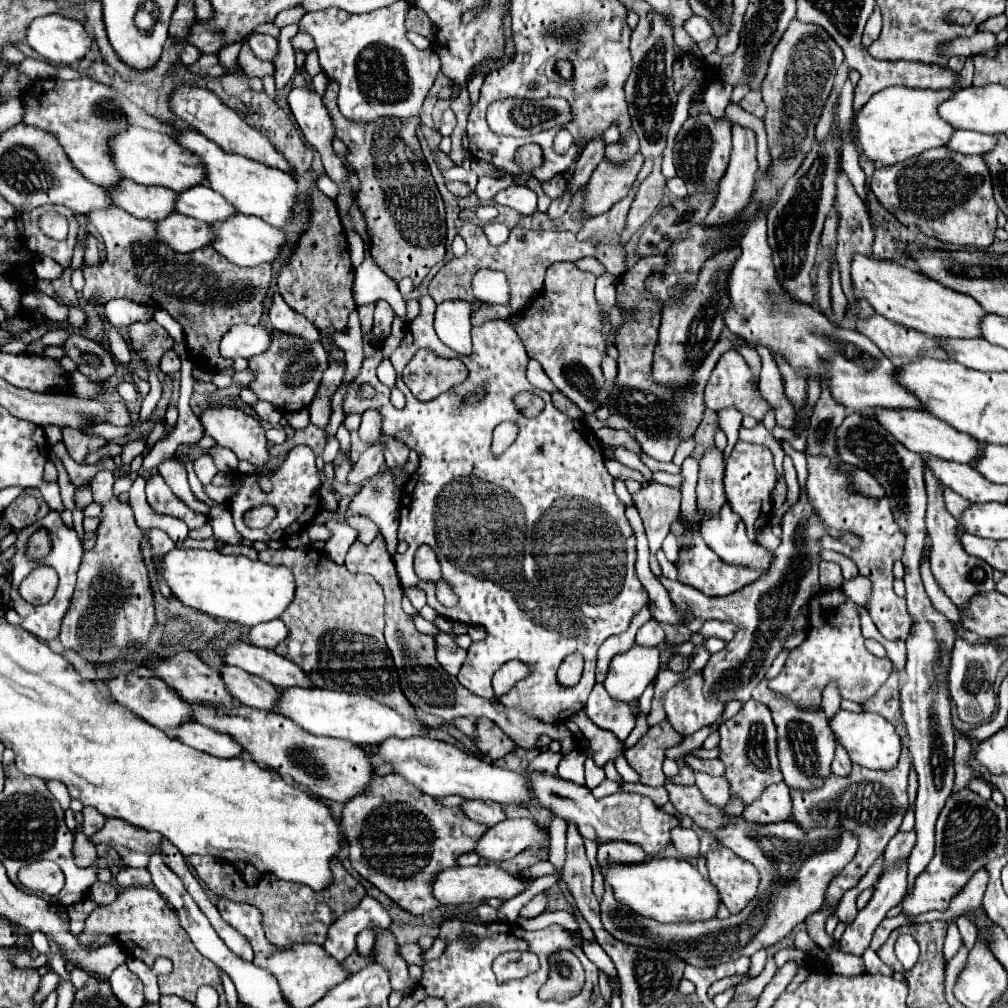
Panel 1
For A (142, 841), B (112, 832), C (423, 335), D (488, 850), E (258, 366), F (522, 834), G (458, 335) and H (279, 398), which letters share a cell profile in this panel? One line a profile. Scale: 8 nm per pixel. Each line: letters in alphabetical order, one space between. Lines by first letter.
A B
C
D F
E H
G

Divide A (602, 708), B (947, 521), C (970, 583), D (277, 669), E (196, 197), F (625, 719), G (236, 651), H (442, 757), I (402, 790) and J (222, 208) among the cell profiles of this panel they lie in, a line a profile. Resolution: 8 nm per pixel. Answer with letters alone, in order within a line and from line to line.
A F
B C
D G
E J
H
I

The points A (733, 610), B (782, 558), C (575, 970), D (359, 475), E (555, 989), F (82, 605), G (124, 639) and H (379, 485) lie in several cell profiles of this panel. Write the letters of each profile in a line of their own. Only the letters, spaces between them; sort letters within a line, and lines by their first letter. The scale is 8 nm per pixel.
A B
C E
D
F G
H

